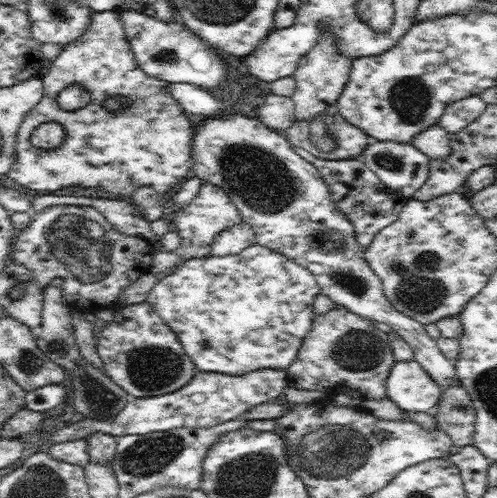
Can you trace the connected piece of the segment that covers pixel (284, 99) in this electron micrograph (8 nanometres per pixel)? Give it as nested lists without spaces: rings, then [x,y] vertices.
[[[270,93],[262,108],[260,121],[271,129],[286,132],[295,122],[295,105],[292,97]]]

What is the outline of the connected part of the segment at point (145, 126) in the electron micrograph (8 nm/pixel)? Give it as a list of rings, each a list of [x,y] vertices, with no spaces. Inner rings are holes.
[[[106,10],[94,12],[90,26],[82,36],[66,46],[52,62],[50,70],[40,77],[44,96],[40,103],[32,108],[24,118],[16,135],[16,160],[7,172],[12,182],[29,190],[57,191],[63,188],[79,186],[83,188],[103,188],[112,194],[130,196],[142,186],[150,186],[162,196],[176,184],[181,183],[193,166],[191,144],[194,120],[180,110],[177,100],[170,94],[170,83],[152,79],[140,69],[132,53],[130,43],[124,32],[120,11]],[[80,83],[88,91],[89,101],[84,108],[68,112],[58,106],[58,93]],[[109,96],[127,98],[128,106],[124,110],[108,112],[104,110],[104,101]],[[56,122],[64,127],[64,142],[54,148],[40,148],[31,143],[31,134],[42,123]]]

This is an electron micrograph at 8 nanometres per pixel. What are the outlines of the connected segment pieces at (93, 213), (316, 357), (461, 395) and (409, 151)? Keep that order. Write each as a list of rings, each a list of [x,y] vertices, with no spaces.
[[[70,204],[49,206],[40,212],[32,212],[28,228],[15,237],[8,261],[13,260],[29,268],[34,280],[43,289],[55,278],[62,278],[62,294],[69,308],[93,313],[115,304],[131,284],[148,272],[153,253],[154,246],[148,240],[118,232],[97,209]]]
[[[335,306],[328,314],[312,316],[312,330],[304,337],[297,357],[285,370],[289,384],[301,390],[319,390],[331,397],[335,393],[348,391],[358,397],[380,400],[387,397],[387,378],[397,360],[389,341],[389,334],[378,329],[374,322],[362,318],[346,307]]]
[[[461,384],[442,391],[434,411],[437,426],[452,439],[456,447],[473,444],[475,414],[471,396]]]
[[[369,136],[368,146],[366,146],[361,155],[364,164],[372,172],[375,172],[380,182],[388,189],[400,193],[404,197],[404,200],[410,199],[412,194],[420,189],[428,179],[430,160],[411,142],[404,144],[394,141],[379,141]]]

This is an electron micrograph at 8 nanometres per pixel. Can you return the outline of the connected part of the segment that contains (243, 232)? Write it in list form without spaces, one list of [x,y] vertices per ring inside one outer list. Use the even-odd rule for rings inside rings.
[[[241,220],[214,237],[211,254],[219,257],[238,254],[256,242],[257,236],[252,225]]]

